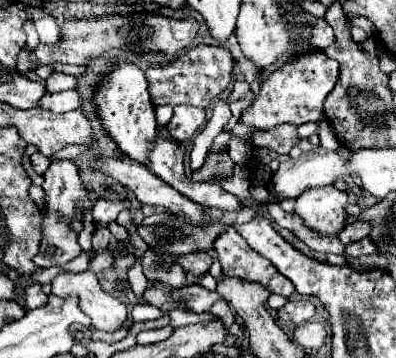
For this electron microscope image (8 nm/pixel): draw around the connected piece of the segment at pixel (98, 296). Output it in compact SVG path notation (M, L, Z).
M97 253L93 263L91 263L91 269L83 271L83 273L77 273L77 275L71 275L71 273L65 273L65 275L57 275L51 285L53 285L53 293L59 295L59 297L69 297L69 295L77 295L81 301L81 311L87 313L93 321L93 327L99 329L99 331L113 332L117 329L121 329L125 323L127 323L127 307L113 295L101 291L99 287L99 281L97 281L97 273L111 267L113 263L113 255L111 253Z

